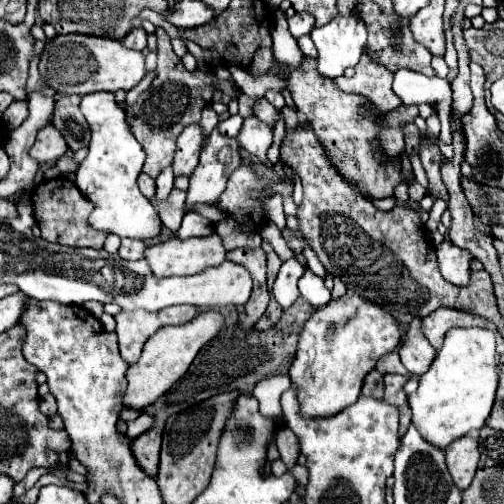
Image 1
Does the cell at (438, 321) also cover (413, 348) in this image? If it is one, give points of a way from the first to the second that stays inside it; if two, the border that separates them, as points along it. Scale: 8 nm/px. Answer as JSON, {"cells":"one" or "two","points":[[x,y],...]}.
{"cells":"two","points":[[423,318],[420,333],[426,336],[429,344],[437,350]]}

